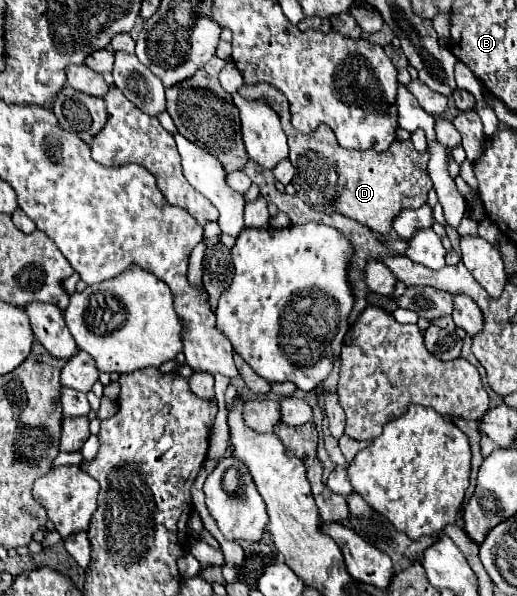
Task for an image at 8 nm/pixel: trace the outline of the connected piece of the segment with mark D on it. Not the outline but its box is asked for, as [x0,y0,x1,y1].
[239,85,433,235]

